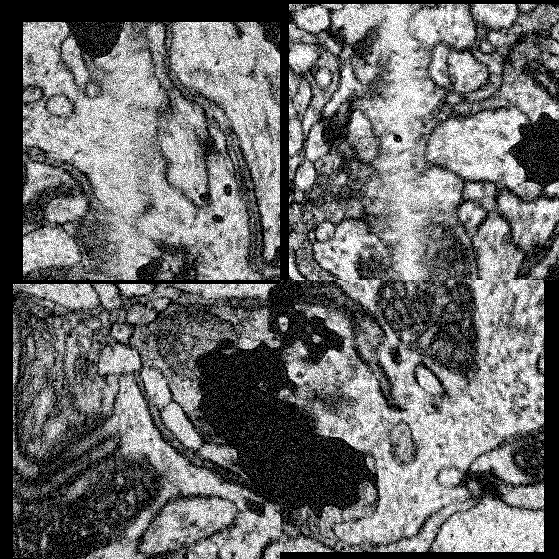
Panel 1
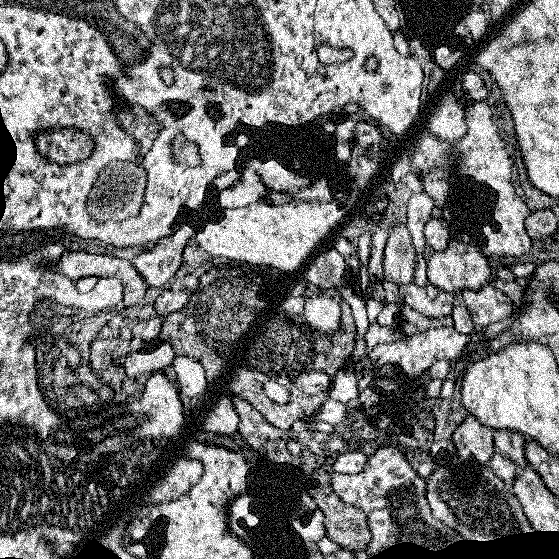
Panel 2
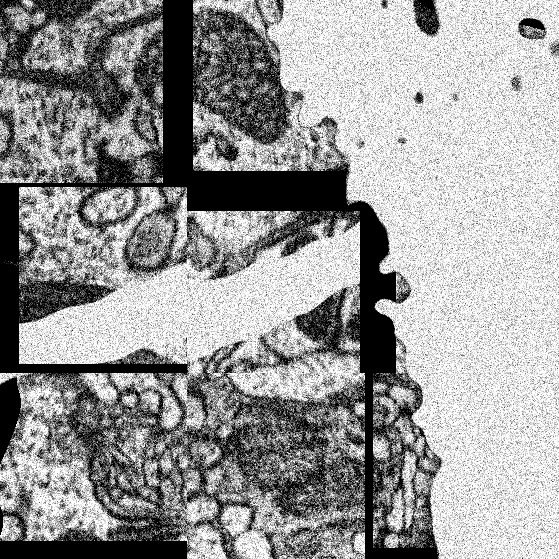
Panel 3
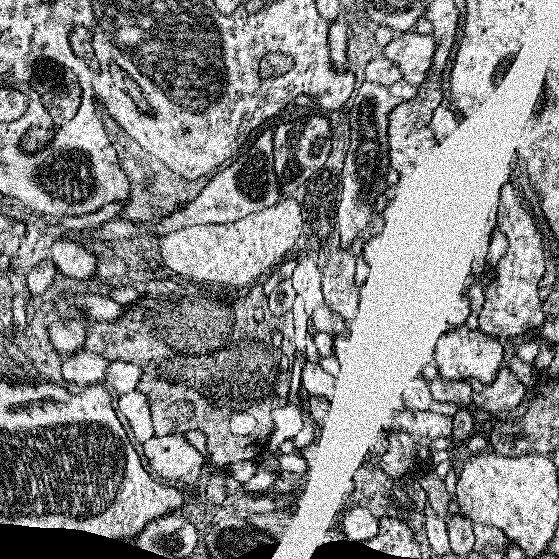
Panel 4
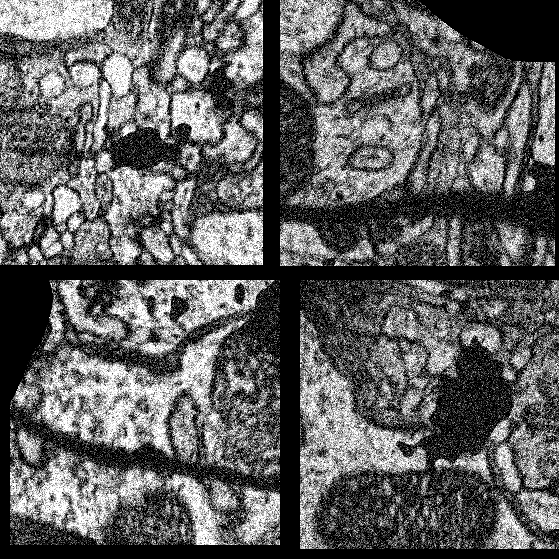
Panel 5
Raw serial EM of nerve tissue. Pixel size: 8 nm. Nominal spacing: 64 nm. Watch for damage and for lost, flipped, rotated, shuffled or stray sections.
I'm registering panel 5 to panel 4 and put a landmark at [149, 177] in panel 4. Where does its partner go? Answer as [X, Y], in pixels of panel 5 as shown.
[236, 519]

